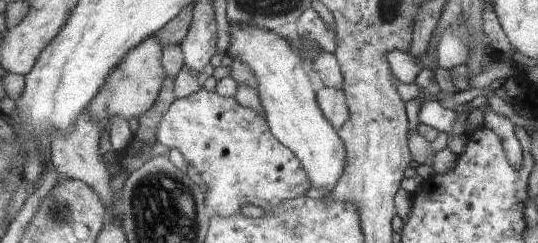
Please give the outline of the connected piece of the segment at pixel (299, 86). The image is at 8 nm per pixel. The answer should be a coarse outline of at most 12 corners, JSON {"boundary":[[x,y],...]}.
{"boundary":[[233,26],[226,54],[254,71],[272,134],[312,188],[333,191],[345,144],[301,54]]}

